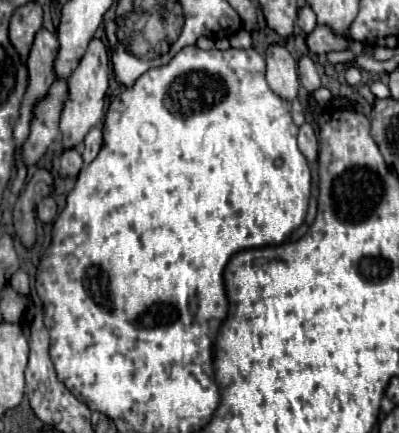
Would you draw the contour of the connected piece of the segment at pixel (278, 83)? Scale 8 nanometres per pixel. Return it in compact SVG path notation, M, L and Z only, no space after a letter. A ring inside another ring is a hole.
M270 45L266 49L266 79L270 89L292 101L298 95L298 73L296 73L296 61L290 55L290 51L282 45Z

